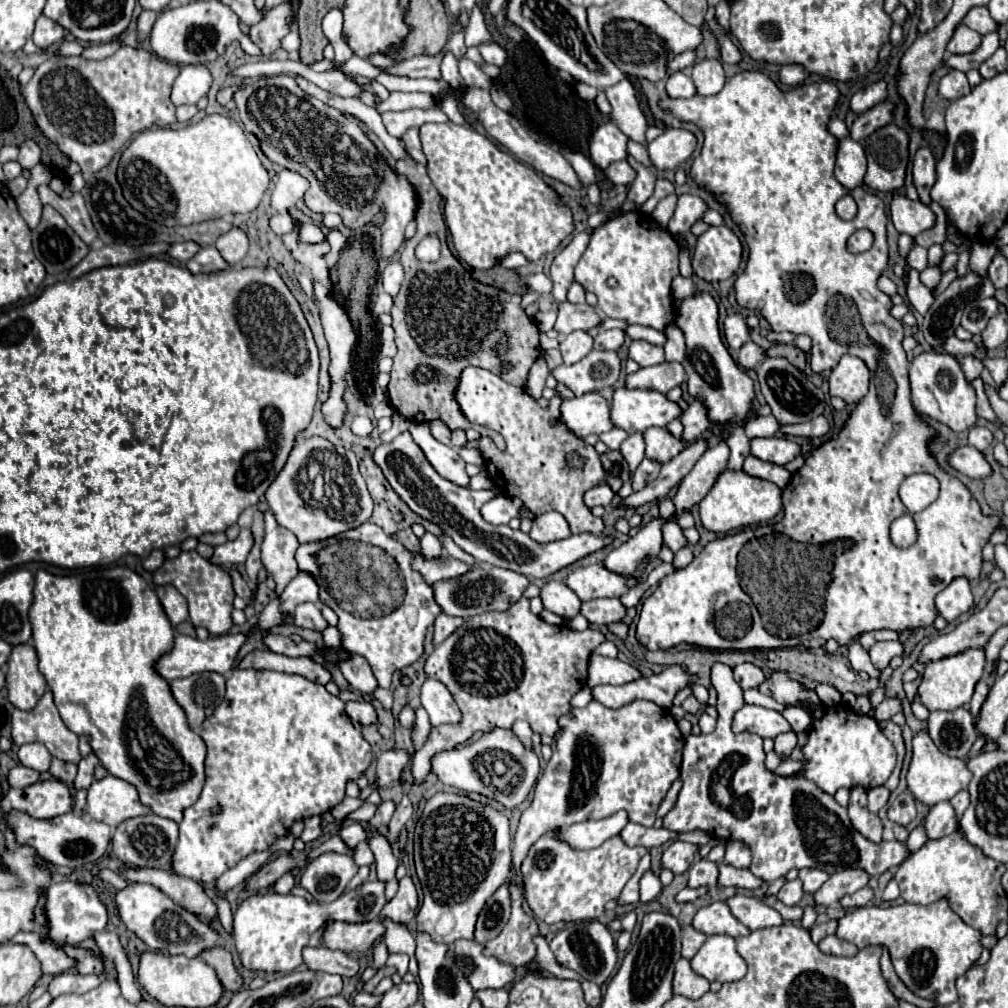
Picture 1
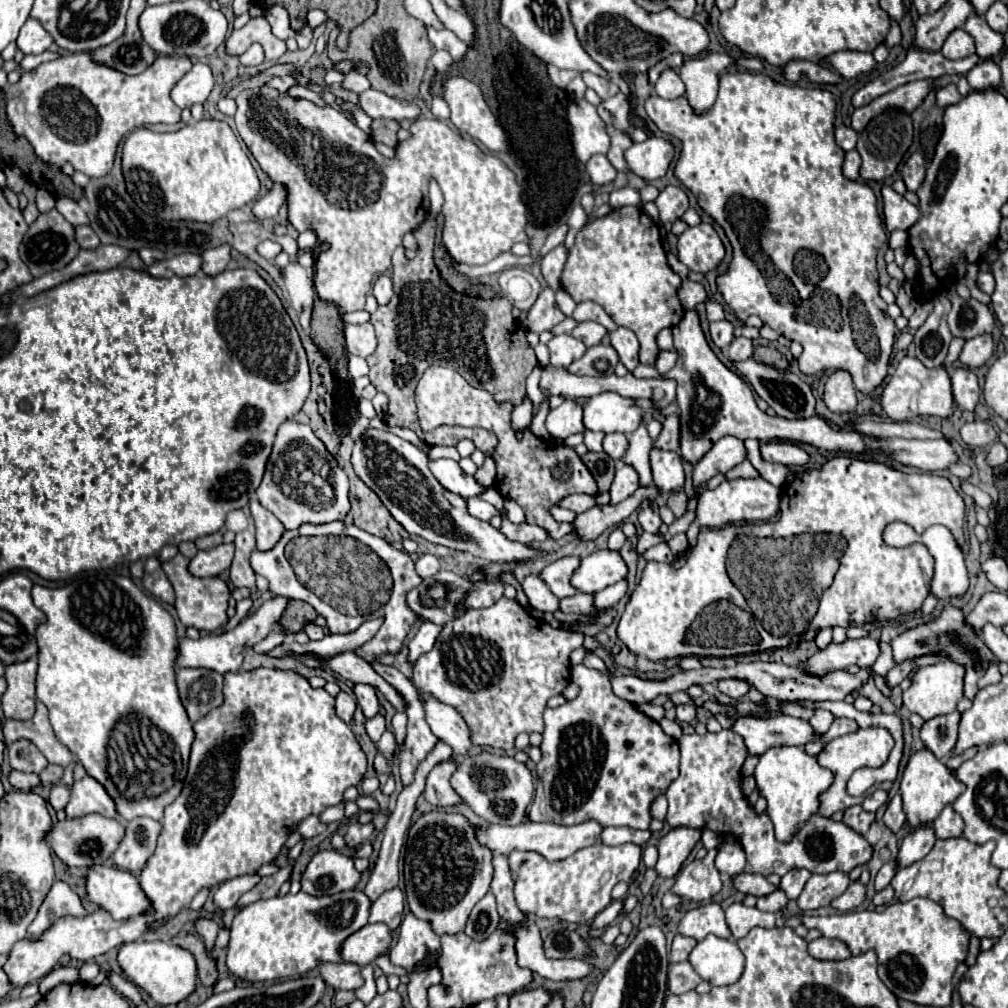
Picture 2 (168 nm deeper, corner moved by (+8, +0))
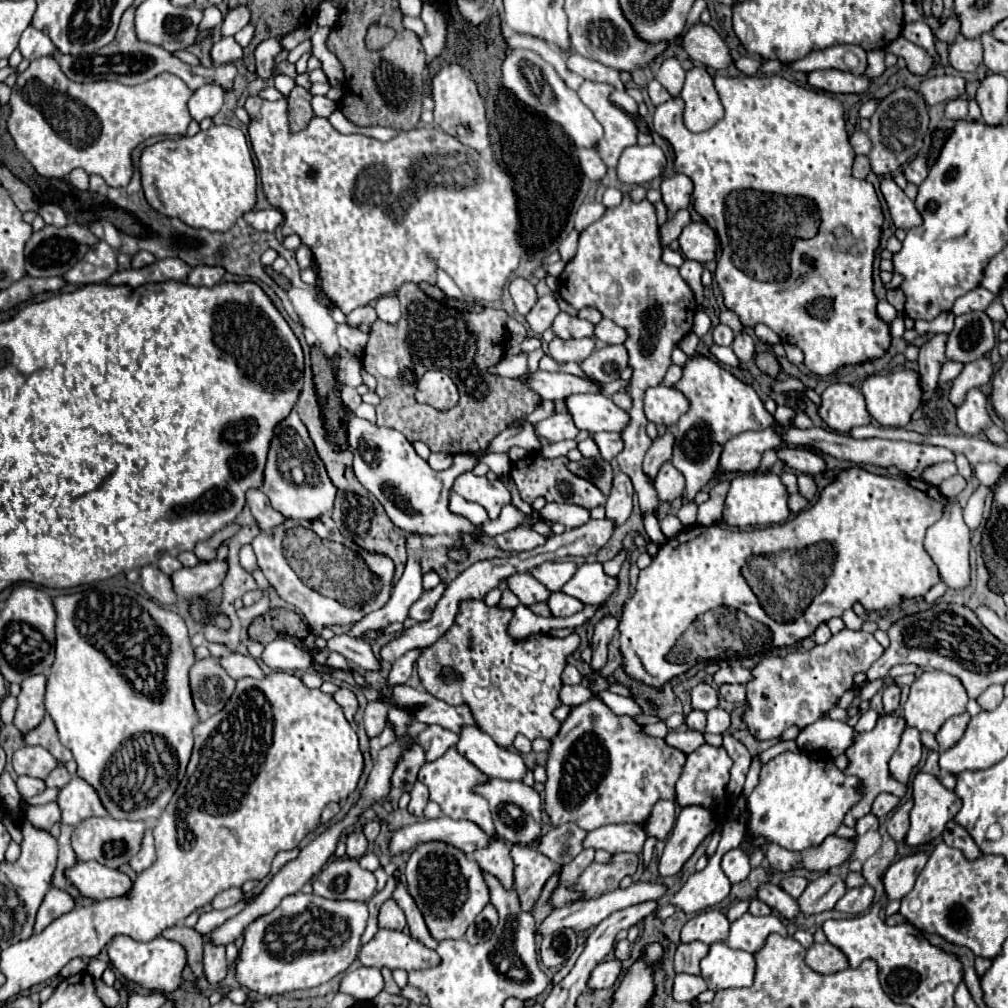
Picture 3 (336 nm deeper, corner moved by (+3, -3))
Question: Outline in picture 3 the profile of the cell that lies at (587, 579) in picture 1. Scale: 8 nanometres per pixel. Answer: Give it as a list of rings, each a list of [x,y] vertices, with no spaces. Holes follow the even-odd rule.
[[[549,561],[535,567],[531,575],[537,581],[541,581],[549,591],[561,591],[575,571],[577,571],[577,565],[571,561]]]

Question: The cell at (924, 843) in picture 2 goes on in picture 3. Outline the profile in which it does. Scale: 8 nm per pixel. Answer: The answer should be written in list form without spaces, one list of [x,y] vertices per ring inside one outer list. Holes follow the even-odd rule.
[[[917,851],[917,853],[901,857],[887,869],[883,883],[885,883],[885,891],[889,899],[901,899],[913,889],[913,883],[919,871],[925,867],[927,859],[929,855],[925,851]]]

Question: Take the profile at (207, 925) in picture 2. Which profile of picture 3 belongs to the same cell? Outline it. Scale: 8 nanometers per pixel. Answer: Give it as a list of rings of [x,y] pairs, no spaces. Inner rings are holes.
[[[205,941],[205,977],[211,983],[219,983],[227,973],[227,961],[225,961],[225,947],[213,945],[211,941]]]

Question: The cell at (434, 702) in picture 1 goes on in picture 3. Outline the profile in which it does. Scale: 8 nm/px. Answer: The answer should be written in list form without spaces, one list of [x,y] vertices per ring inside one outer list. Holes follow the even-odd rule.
[[[469,725],[461,727],[457,751],[469,759],[479,771],[487,777],[499,779],[523,779],[527,767],[517,751],[509,751],[499,747],[489,735],[481,729]]]

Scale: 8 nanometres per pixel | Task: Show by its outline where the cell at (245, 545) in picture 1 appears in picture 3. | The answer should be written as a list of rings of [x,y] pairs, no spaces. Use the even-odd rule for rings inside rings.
[[[227,559],[207,561],[195,567],[183,567],[171,575],[173,589],[179,597],[193,599],[205,597],[209,591],[219,587],[227,575]]]

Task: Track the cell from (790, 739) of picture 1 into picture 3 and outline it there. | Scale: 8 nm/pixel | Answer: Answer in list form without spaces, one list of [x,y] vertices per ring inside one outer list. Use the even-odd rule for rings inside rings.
[[[803,751],[781,753],[763,765],[759,785],[747,799],[751,813],[749,835],[763,835],[769,843],[777,843],[789,851],[819,845],[827,835],[837,831],[845,813],[861,799],[857,785],[859,781],[839,771],[831,759]]]

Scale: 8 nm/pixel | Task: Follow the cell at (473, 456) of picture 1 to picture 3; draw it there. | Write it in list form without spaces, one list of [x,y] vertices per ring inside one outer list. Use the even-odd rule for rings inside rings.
[[[431,453],[431,457],[427,461],[429,461],[429,465],[435,471],[443,471],[443,469],[449,469],[451,467],[453,457],[451,455],[445,455],[445,453]]]

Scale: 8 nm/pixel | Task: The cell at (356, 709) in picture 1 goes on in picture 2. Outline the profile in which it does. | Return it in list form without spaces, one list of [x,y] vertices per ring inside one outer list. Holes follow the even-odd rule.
[[[342,690],[342,692],[336,696],[336,714],[338,714],[346,724],[350,724],[352,716],[354,716],[354,710],[356,710],[354,698]]]

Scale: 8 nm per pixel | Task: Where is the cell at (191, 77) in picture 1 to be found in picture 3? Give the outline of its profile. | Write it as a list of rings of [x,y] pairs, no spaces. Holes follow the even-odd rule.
[[[217,83],[201,85],[189,99],[189,113],[195,121],[201,121],[205,117],[213,117],[221,105],[223,105],[223,87]]]

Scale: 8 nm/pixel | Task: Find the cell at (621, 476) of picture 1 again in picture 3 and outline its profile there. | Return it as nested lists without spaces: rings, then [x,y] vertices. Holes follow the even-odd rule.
[[[601,457],[583,459],[583,461],[577,461],[577,463],[569,463],[569,469],[575,475],[589,479],[597,489],[601,489],[603,495],[609,495],[611,481],[613,481],[613,469],[605,459],[601,459]]]

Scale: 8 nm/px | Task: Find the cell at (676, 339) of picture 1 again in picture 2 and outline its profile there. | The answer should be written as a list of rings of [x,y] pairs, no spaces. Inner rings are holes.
[[[660,352],[658,360],[656,360],[656,368],[666,374],[672,366],[676,364],[676,352]]]

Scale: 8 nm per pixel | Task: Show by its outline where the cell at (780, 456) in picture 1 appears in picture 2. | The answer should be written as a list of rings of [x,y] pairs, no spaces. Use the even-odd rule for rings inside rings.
[[[768,442],[768,444],[762,444],[760,452],[766,462],[784,464],[788,468],[806,466],[810,460],[810,456],[798,444],[792,444],[792,442]]]

